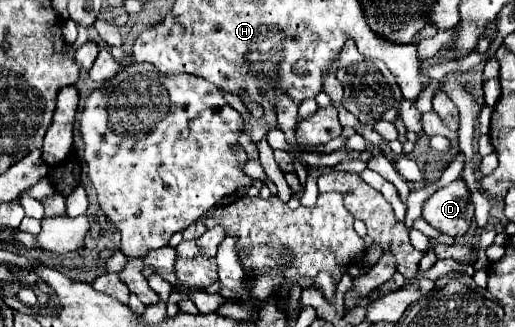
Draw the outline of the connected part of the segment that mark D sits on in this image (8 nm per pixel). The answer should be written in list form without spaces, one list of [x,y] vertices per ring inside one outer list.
[[[457,179],[447,187],[435,191],[423,203],[421,217],[443,235],[457,237],[467,233],[473,221],[473,201],[467,183],[463,179]]]

